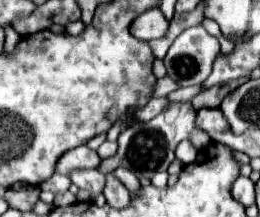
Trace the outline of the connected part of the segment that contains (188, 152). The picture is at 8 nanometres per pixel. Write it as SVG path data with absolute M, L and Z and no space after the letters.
M182 141L178 147L176 147L176 159L180 159L184 165L188 165L188 163L192 163L194 159L196 159L196 149L194 149L194 145L192 143L188 143L188 141Z

